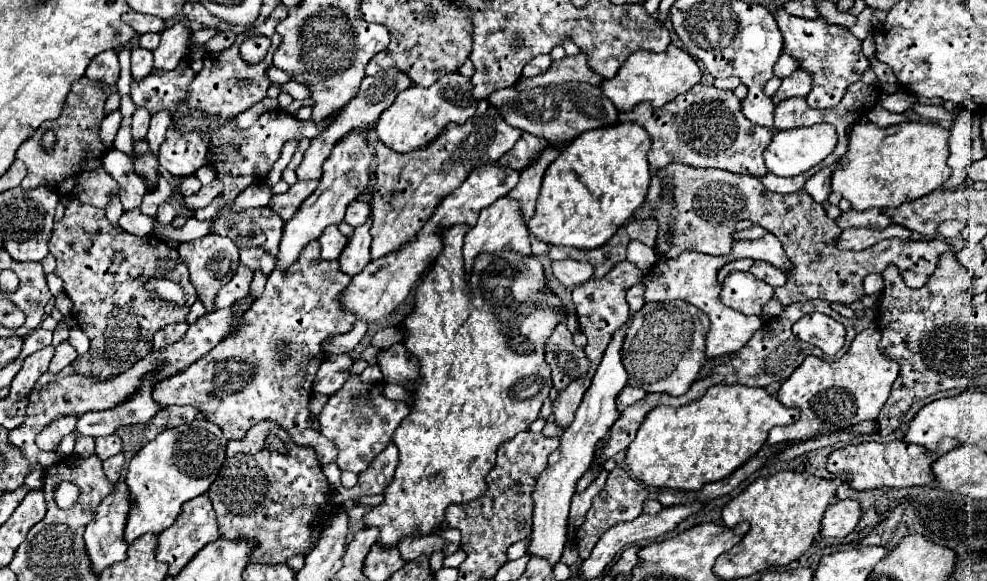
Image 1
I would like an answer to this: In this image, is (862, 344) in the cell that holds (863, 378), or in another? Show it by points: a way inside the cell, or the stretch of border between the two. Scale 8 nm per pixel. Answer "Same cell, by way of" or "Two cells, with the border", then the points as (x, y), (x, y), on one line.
Same cell, by way of (868, 361)

